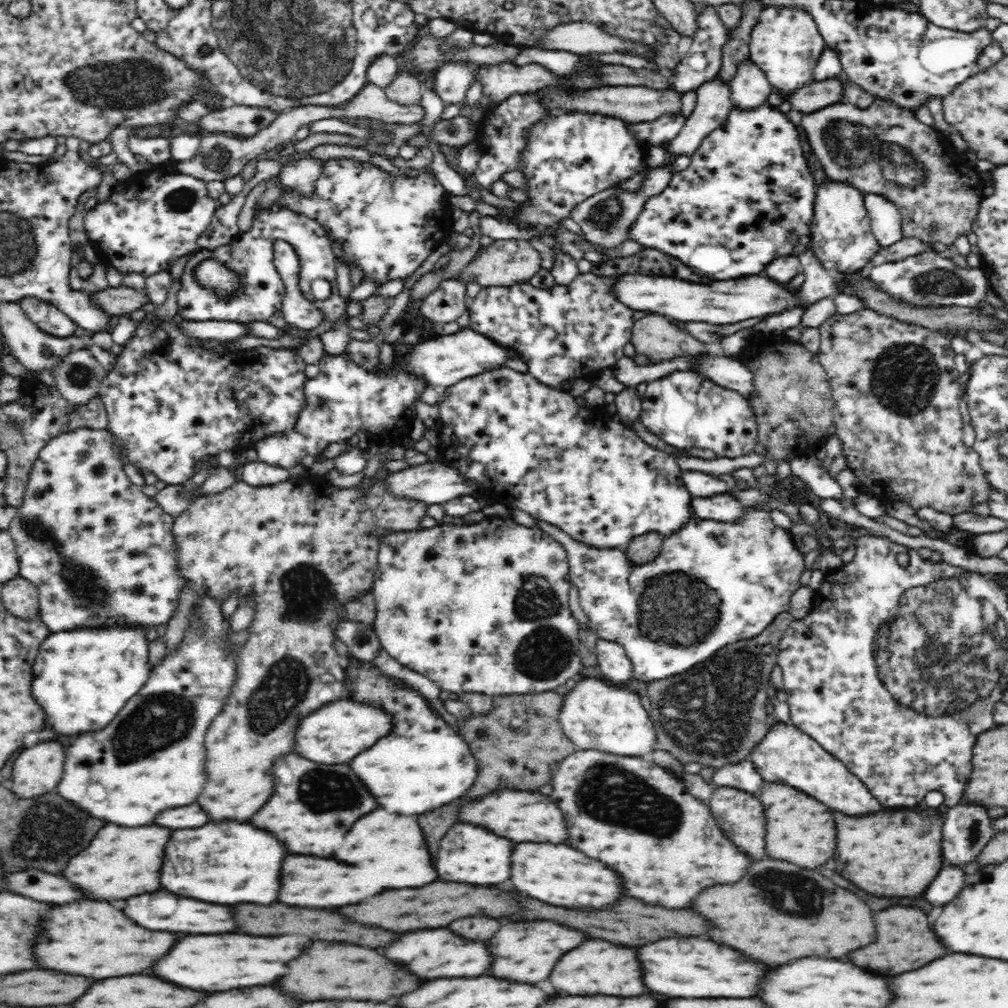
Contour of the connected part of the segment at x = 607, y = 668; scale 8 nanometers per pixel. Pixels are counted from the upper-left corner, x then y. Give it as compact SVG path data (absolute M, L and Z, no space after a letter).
M598 638L595 647L597 665L608 680L626 682L632 678L632 663L621 644Z

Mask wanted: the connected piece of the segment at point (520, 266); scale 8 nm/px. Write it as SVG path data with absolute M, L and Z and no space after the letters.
M514 239L495 240L490 245L483 247L480 254L468 264L456 279L464 283L468 280L475 280L484 287L514 286L516 283L526 283L535 277L542 269L541 260L540 253L530 243Z

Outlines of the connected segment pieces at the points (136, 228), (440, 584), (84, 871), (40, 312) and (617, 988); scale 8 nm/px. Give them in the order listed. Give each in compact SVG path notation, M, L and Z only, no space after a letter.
M156 168L120 186L120 192L114 192L108 202L85 211L86 236L102 248L105 264L124 274L139 272L148 277L171 270L179 258L197 250L197 240L208 228L218 206L202 179L182 173L166 174Z
M485 517L477 523L470 523L468 525L444 525L442 523L437 524L435 527L427 529L416 529L409 531L400 531L390 536L386 537L382 545L379 547L377 556L377 568L374 574L374 583L371 587L370 593L373 594L375 598L375 621L373 628L378 635L380 644L382 648L394 659L396 659L402 666L407 667L418 674L424 675L426 678L430 679L433 683L438 685L441 690L448 690L448 692L456 692L458 695L463 695L466 693L480 693L488 694L491 697L498 696L509 696L517 694L534 694L542 693L545 690L554 690L556 686L566 684L570 678L574 678L580 668L582 668L582 663L580 662L580 656L578 655L578 645L580 641L578 640L578 623L576 623L576 618L572 615L570 607L568 607L568 595L570 592L571 583L569 580L569 562L567 561L567 552L562 543L554 540L547 532L538 528L529 528L520 525L514 521L512 518L495 518L495 517Z
M104 826L92 840L88 850L70 858L64 876L92 898L130 898L130 894L144 894L160 890L158 862L162 862L162 846L166 846L170 828L162 826Z
M22 298L19 306L44 333L57 338L71 337L77 325L56 306L38 298Z
M588 940L580 948L564 954L556 964L550 982L556 990L568 994L604 994L604 996L640 996L642 978L638 978L638 962L634 962L632 948L620 948L604 940Z

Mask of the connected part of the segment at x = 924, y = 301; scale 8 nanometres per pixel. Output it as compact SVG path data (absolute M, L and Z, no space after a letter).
M932 249L909 256L900 262L876 266L870 272L869 278L890 296L918 307L978 308L983 301L986 301L987 292L990 290L988 277L980 266L961 267L950 257L942 256Z

